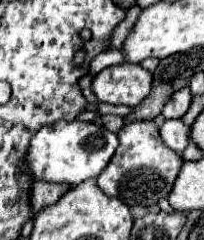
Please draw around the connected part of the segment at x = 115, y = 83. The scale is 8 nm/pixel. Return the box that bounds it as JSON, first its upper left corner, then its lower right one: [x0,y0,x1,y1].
[91,63,153,105]

